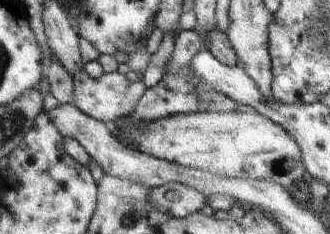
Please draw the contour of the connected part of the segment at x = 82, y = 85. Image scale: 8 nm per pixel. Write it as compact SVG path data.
M84 68L80 73L76 73L73 78L75 83L74 105L80 111L104 123L119 121L132 115L147 90L142 80L130 81L125 74L117 71L104 74L100 79L92 79Z

